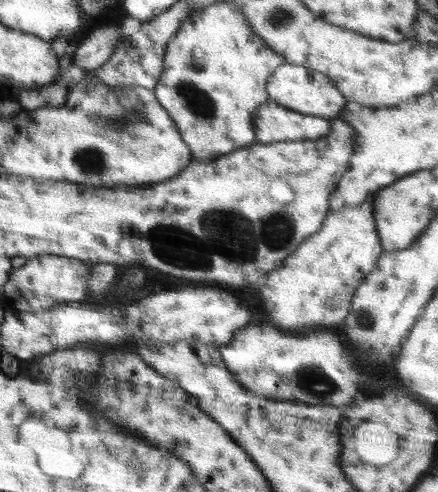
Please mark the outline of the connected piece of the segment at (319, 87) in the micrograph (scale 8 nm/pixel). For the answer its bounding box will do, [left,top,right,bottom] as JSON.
[266,63,347,118]

